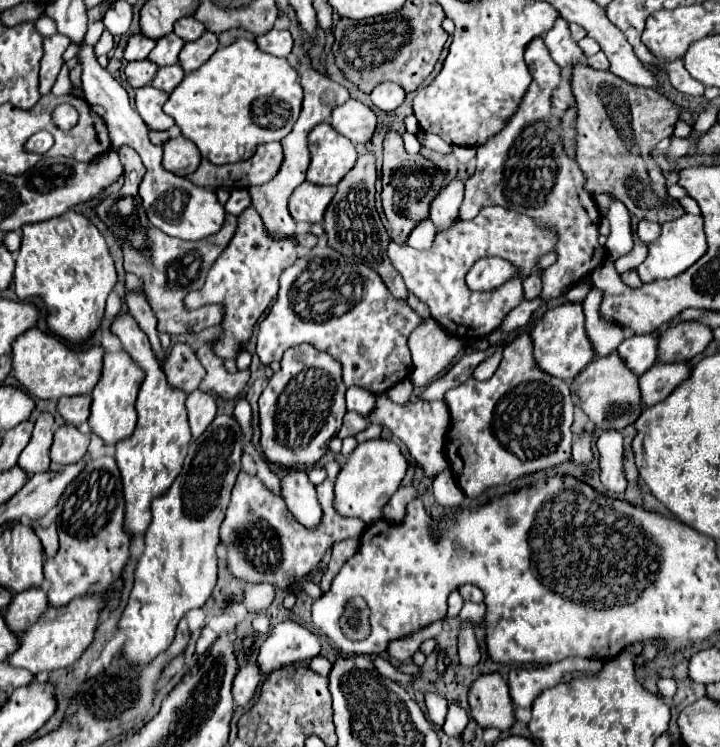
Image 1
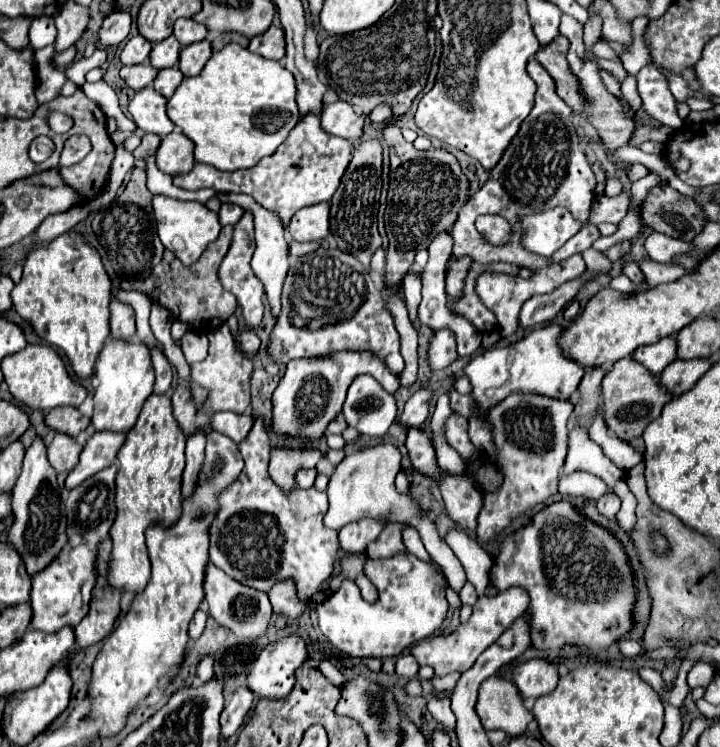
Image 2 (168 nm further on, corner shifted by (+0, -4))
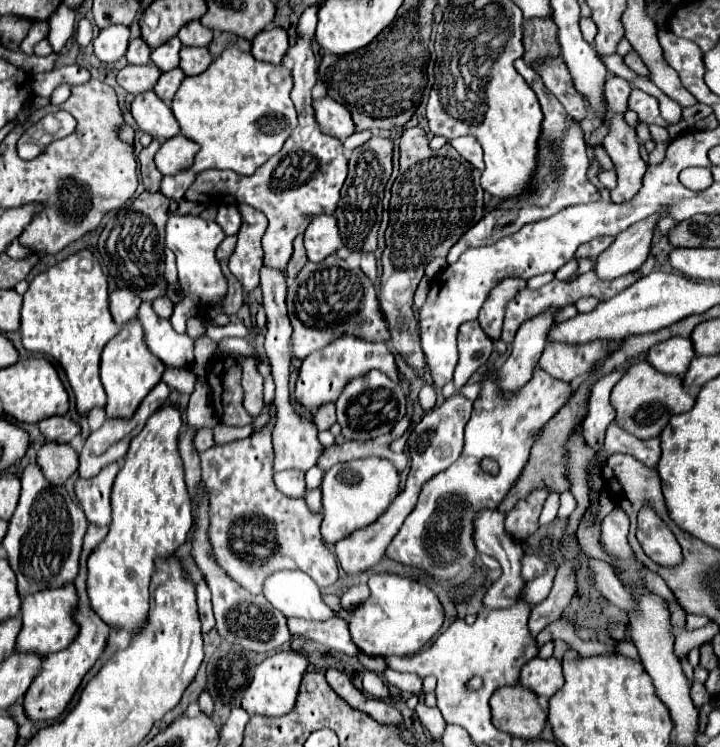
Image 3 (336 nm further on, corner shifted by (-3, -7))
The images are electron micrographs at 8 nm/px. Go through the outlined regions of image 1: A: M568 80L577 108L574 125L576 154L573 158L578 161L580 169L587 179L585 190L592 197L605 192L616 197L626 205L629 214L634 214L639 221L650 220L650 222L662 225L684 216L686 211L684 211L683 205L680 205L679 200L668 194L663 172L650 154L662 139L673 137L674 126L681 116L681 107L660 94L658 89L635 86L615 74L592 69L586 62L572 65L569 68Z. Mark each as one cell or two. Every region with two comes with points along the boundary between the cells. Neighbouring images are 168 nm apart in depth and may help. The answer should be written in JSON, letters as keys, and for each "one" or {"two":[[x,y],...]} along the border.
{"A":"one"}

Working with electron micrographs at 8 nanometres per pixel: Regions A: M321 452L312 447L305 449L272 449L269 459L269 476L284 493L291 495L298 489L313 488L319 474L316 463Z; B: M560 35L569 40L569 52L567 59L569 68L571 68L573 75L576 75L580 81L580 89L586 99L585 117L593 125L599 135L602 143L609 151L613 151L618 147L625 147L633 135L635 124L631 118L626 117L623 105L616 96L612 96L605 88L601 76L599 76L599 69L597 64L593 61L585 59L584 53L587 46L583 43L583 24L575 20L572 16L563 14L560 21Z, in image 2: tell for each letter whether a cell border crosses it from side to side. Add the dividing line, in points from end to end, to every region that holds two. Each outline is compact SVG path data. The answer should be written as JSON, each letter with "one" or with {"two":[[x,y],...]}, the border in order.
{"A":{"two":[[314,467],[302,468],[296,474],[296,485],[298,487]]},"B":"one"}

